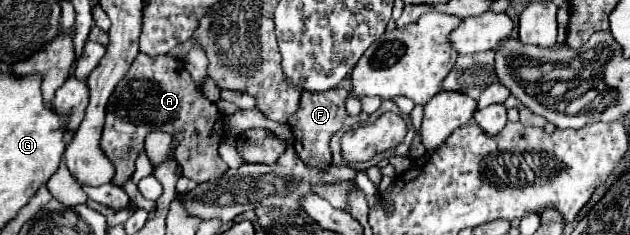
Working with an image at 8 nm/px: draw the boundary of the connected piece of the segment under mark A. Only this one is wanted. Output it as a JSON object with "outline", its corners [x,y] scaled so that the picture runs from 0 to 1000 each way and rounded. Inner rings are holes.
{"outline":[[[219,226],[219,243],[213,251],[206,302],[200,311],[200,328],[187,353],[187,370],[181,379],[171,455],[168,455],[168,523],[165,523],[165,566],[159,591],[159,626],[162,643],[171,660],[171,677],[181,694],[184,711],[184,753],[181,753],[181,787],[197,796],[200,762],[213,736],[213,685],[216,660],[222,651],[222,634],[229,626],[229,591],[235,566],[241,566],[244,549],[251,557],[263,557],[263,566],[276,566],[283,549],[292,557],[292,591],[305,591],[298,617],[289,609],[283,617],[292,626],[283,651],[283,694],[289,711],[289,745],[298,753],[313,779],[337,770],[349,745],[356,745],[362,728],[362,702],[352,694],[349,660],[346,660],[346,591],[352,591],[356,566],[356,523],[346,523],[352,506],[352,481],[346,472],[346,455],[340,438],[333,438],[321,387],[311,370],[311,353],[305,345],[302,311],[292,294],[292,268],[283,251],[273,251],[267,234],[254,234],[254,243],[235,243],[229,226]]]}

